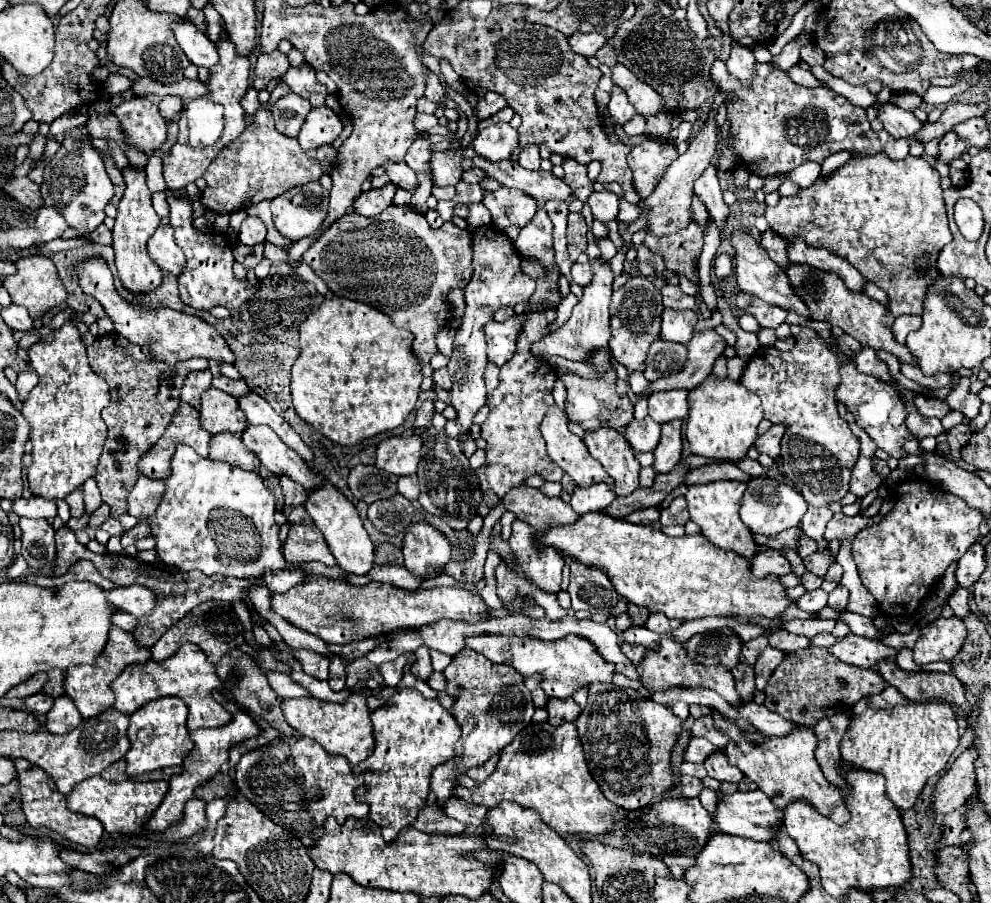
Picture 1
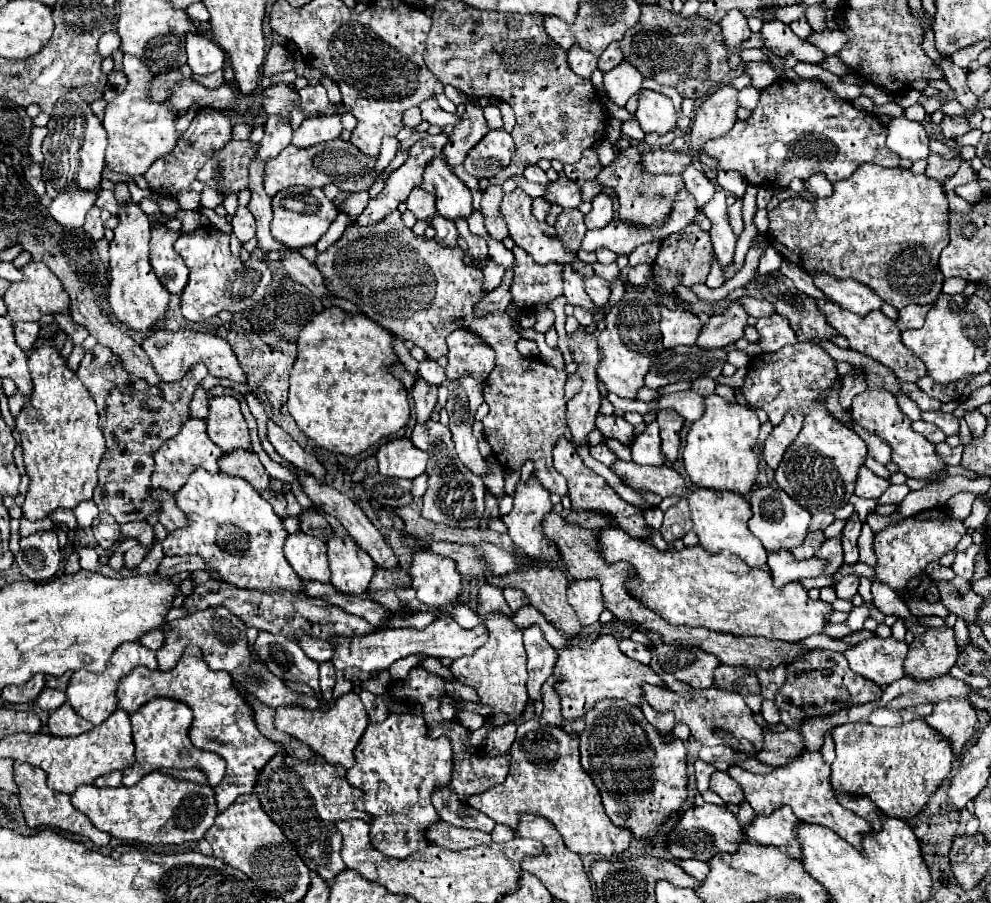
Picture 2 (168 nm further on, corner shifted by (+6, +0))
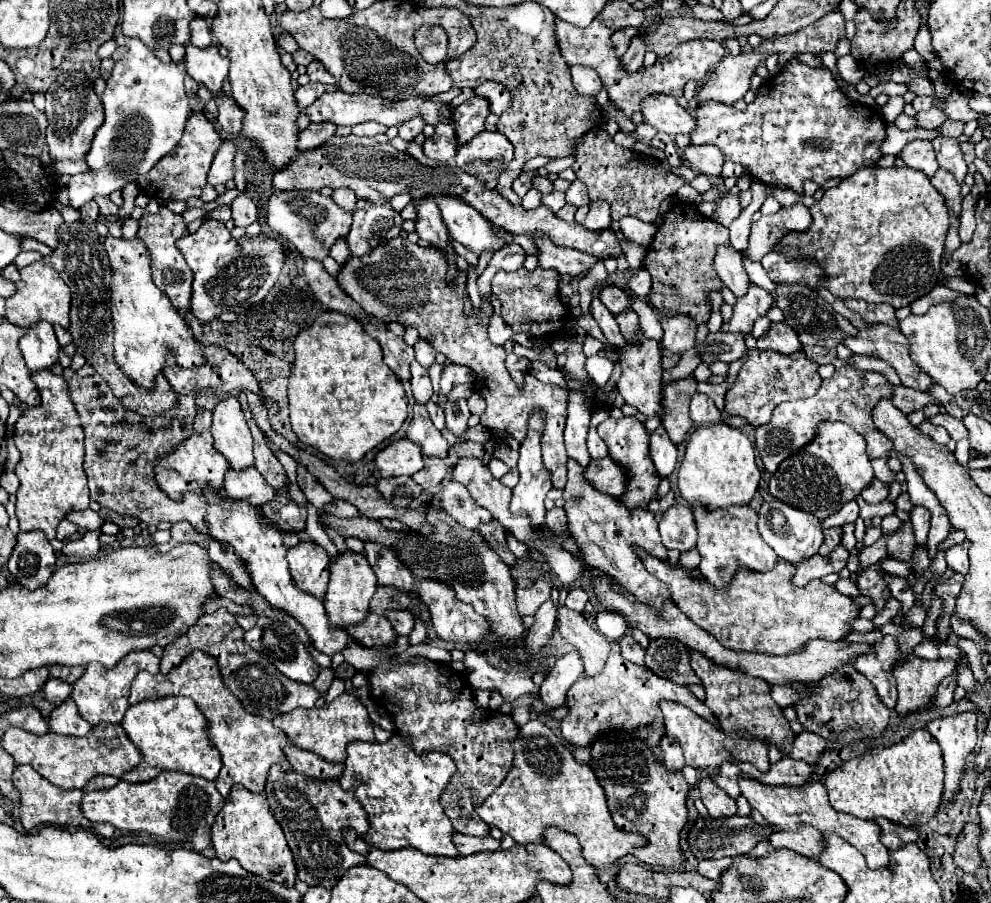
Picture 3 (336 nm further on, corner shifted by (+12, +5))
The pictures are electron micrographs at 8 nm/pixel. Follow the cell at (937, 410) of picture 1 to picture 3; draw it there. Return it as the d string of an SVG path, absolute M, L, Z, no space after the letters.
M940 413L940 415L932 417L930 421L932 421L934 425L942 425L942 427L950 433L950 437L952 437L954 441L960 441L960 439L966 439L966 437L968 437L968 429L964 427L964 423L958 421L958 419L954 419L954 417L948 415L948 413Z

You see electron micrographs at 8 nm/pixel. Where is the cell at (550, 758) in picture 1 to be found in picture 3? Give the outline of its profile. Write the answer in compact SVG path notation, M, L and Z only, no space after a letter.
M534 719L534 721L528 721L524 727L520 727L520 735L516 737L512 747L516 753L514 763L512 763L512 771L508 773L504 783L486 799L486 803L476 807L478 815L488 825L498 827L502 833L510 835L520 845L540 843L544 839L544 831L548 827L558 827L562 831L568 831L568 833L578 837L582 851L584 851L584 857L596 869L612 867L622 857L626 857L630 853L630 849L644 847L648 843L648 839L644 839L642 835L624 833L612 823L612 815L610 815L610 809L606 803L606 793L604 793L598 777L594 775L594 771L586 765L580 765L576 761L576 757L572 755L572 751L568 749L568 745L554 731L550 731L542 721Z

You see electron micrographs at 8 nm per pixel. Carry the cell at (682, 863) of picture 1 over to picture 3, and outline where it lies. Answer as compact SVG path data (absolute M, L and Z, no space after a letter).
M716 859L716 861L700 861L698 863L698 873L704 877L710 877L718 881L722 873L732 865L732 859Z

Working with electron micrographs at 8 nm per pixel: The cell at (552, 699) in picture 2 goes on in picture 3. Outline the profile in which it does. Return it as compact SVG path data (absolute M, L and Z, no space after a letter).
M576 649L558 659L540 687L540 697L544 697L544 703L548 703L548 707L564 703L568 689L582 673L584 673L584 663Z

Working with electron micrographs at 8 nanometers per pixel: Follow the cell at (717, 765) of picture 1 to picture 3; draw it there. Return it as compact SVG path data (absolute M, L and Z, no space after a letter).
M702 777L698 783L698 789L700 789L700 799L706 805L710 817L720 819L720 817L736 815L736 801L716 783L712 783L712 779Z

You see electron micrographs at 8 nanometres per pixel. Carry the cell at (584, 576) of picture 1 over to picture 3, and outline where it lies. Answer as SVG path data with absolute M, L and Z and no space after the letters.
M572 589L572 591L568 593L568 599L566 599L566 607L568 607L568 609L584 611L586 603L588 603L588 595L586 595L584 589Z

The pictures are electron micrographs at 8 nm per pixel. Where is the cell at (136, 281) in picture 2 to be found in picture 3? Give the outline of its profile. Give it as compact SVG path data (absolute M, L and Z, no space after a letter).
M106 237L104 247L114 269L110 287L110 311L114 321L114 361L124 375L138 387L150 391L156 385L156 375L166 367L166 357L172 353L176 365L194 369L206 363L202 345L196 341L184 315L176 311L168 297L152 283L148 249L140 239L114 239Z

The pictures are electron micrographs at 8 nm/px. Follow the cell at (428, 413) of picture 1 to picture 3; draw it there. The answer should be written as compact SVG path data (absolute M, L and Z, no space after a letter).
M412 361L412 381L410 383L412 383L414 399L418 403L428 403L432 397L432 383L430 383L428 371L418 361Z

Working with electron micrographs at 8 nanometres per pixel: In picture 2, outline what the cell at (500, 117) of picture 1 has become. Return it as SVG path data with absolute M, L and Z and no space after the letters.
M468 100L466 114L462 116L460 124L456 124L454 132L448 136L448 142L442 152L444 162L450 166L450 170L464 162L470 148L474 148L474 144L478 144L488 134L488 130L488 122L482 114L478 100Z

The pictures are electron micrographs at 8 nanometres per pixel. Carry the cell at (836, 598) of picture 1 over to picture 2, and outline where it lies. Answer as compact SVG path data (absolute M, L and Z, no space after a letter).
M846 576L836 584L836 598L852 600L858 592L858 576Z

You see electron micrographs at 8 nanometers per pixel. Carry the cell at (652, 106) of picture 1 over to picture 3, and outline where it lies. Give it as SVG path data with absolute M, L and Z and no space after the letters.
M656 95L652 99L644 99L644 119L648 125L664 131L668 135L678 133L692 133L696 129L694 115L680 107L674 97Z

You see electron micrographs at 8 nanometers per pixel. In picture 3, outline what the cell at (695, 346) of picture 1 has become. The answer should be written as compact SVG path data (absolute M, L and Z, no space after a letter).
M750 285L750 291L744 299L738 299L738 303L734 305L734 315L728 323L722 325L722 331L730 331L730 333L752 333L752 325L758 317L764 317L774 305L774 297L758 287L758 285Z

